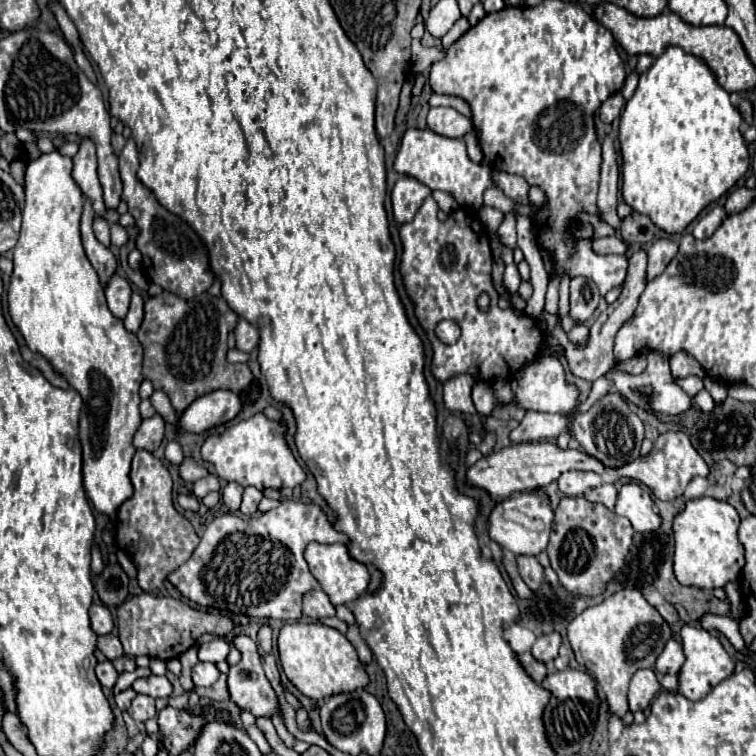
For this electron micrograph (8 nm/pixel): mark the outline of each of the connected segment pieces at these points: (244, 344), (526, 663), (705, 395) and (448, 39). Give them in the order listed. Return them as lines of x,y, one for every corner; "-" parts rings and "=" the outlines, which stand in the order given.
247,320
237,322
235,336
237,336
237,350
241,352
251,352
259,344
259,330
=
523,652
523,654
519,654
519,660
521,660
523,668
529,672
529,676
531,676
537,684
541,684
543,678
549,674
549,668
547,668
545,664
541,664
539,660
535,660
531,652
=
705,388
693,396
693,402
695,402
703,412
711,412
711,410
713,410
713,406
715,406
715,402
713,402
711,394
709,394
=
459,18
455,24
453,24
453,28
441,38
443,40
443,50
447,50
457,38
461,38
465,32
469,30
469,22
465,20
465,18

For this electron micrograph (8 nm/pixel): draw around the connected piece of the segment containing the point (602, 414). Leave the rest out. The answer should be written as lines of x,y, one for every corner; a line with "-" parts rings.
619,394
603,396
589,412
579,414
573,422
573,436
581,444
583,452
597,458
609,468
621,468
639,458
641,442
645,438
643,422
629,410

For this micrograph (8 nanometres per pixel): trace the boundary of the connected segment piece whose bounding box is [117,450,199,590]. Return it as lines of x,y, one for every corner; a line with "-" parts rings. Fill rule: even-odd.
137,450
131,464
135,494
125,500
117,514
117,544
129,552
137,566
137,580
143,590
161,588
169,572
181,566
197,548
199,536
191,522
173,506
173,480
159,458
149,450

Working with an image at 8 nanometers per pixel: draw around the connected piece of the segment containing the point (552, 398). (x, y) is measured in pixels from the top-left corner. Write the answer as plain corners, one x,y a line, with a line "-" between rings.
553,356
537,358
531,366
525,366
511,382
515,392
515,402
523,410
537,410
537,412
571,412
577,406
579,390
575,384
569,384
565,378
563,364

